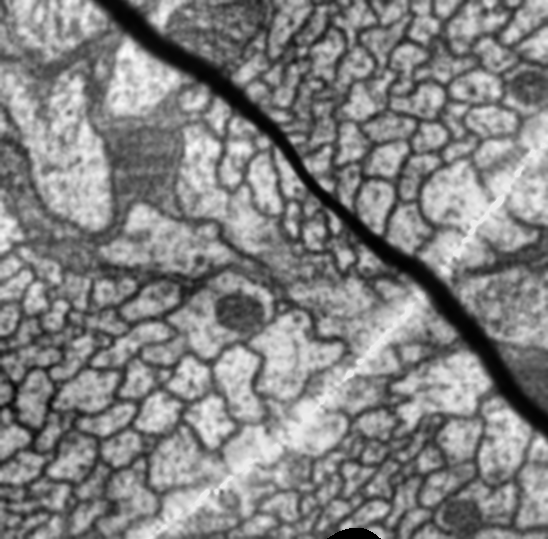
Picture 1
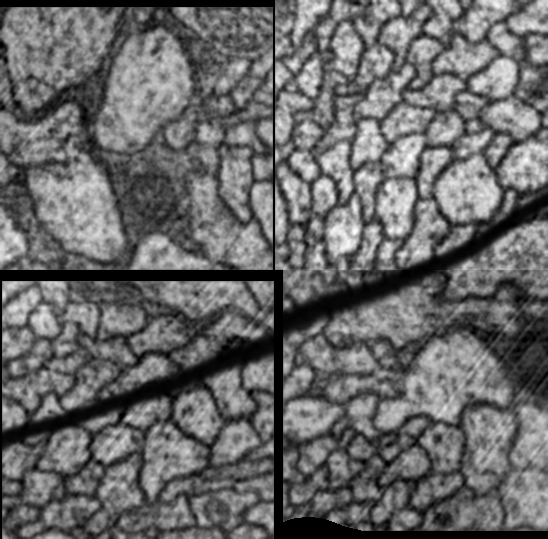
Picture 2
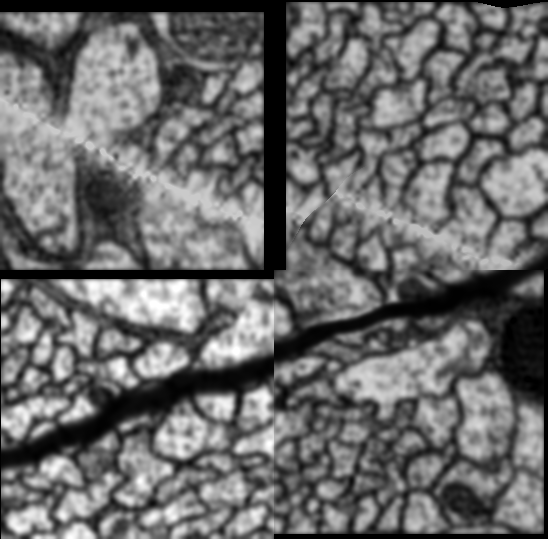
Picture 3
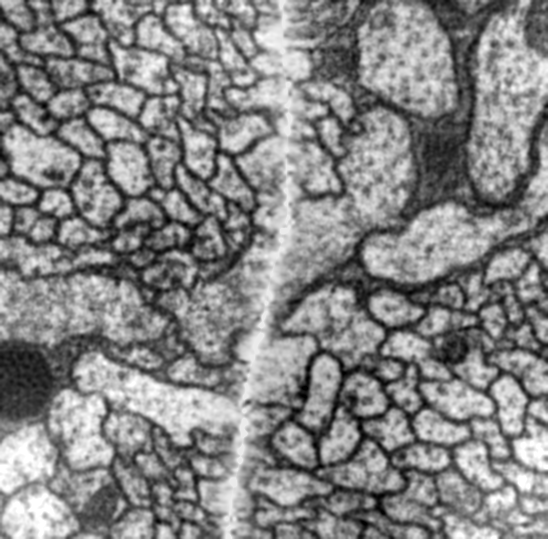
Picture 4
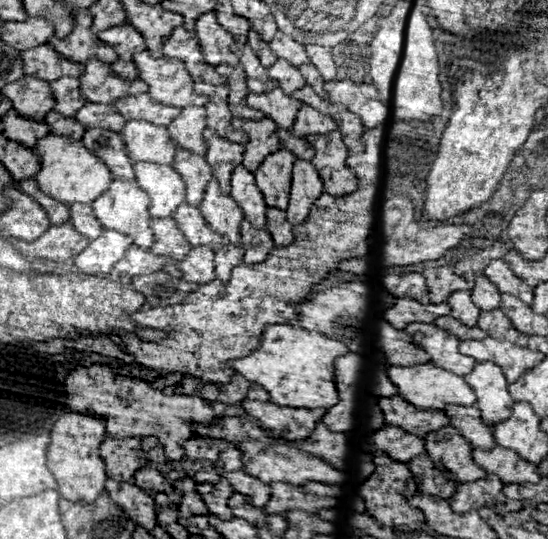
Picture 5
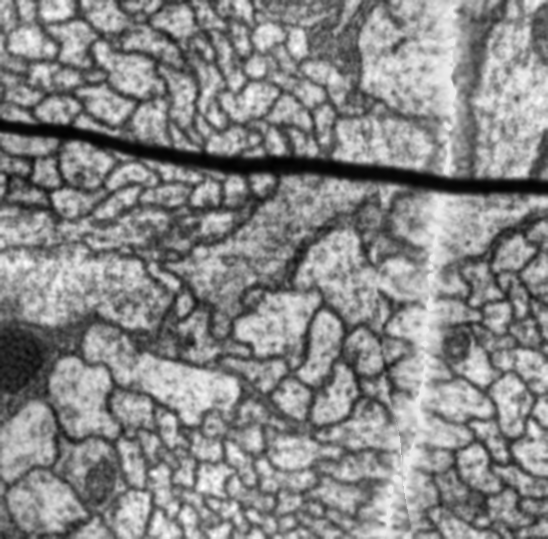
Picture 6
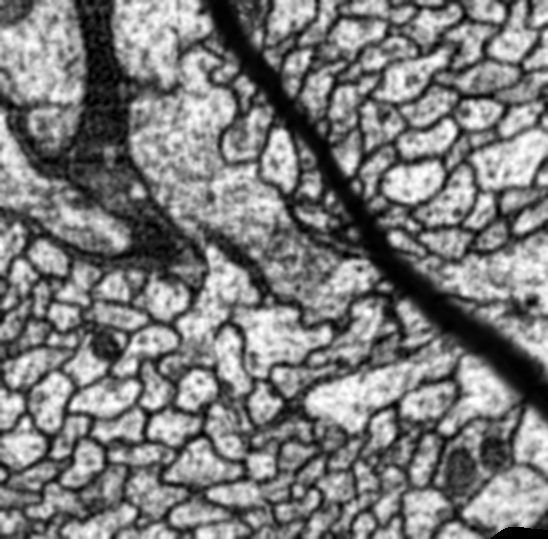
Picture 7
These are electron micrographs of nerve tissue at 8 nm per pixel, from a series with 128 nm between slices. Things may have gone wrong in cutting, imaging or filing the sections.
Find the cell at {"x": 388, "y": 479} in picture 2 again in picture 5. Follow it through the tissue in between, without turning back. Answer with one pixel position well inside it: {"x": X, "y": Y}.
{"x": 149, "y": 480}

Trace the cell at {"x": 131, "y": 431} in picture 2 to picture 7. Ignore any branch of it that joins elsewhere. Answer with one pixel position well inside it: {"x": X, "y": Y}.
{"x": 147, "y": 454}

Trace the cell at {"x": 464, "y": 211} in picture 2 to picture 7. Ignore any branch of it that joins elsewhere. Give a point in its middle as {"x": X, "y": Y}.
{"x": 514, "y": 163}

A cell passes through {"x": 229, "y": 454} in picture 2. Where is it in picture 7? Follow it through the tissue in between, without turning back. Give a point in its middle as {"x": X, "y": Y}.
{"x": 264, "y": 405}

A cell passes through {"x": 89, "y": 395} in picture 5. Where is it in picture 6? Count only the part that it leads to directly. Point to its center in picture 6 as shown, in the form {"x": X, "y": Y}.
{"x": 188, "y": 392}

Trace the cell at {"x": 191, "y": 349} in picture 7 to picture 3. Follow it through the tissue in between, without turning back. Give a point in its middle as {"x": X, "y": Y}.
{"x": 246, "y": 339}

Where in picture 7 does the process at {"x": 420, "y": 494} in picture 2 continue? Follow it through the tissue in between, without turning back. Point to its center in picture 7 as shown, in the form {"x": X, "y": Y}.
{"x": 421, "y": 470}

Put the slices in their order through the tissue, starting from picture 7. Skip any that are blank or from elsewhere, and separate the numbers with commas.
7, 6, 4, 3, 5, 1, 2

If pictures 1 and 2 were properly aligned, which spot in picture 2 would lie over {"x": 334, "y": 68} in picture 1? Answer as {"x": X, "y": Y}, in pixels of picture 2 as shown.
{"x": 359, "y": 61}

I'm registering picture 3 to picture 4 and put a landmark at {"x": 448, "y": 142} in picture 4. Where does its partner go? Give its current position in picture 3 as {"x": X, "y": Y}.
{"x": 90, "y": 169}

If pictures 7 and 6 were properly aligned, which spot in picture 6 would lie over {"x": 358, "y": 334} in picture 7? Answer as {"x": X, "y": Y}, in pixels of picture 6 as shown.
{"x": 206, "y": 328}

